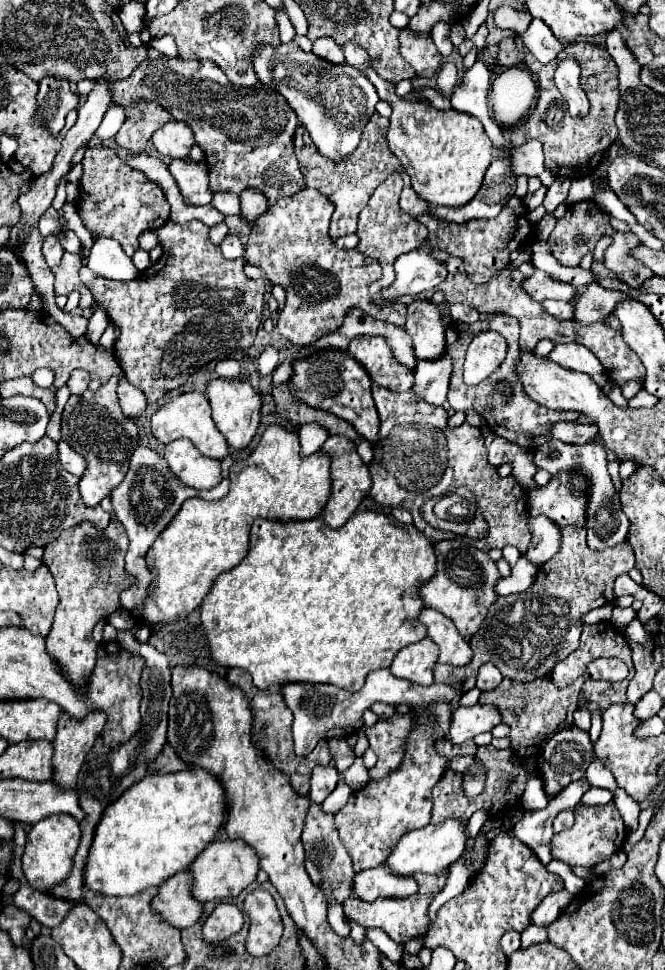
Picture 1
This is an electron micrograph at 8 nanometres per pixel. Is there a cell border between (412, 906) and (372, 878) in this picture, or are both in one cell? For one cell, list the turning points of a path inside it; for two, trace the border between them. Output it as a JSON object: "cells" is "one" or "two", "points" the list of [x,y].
{"cells":"two","points":[[353,893],[366,902],[373,902],[380,898],[406,899],[417,894],[419,890],[419,884],[414,876]]}

